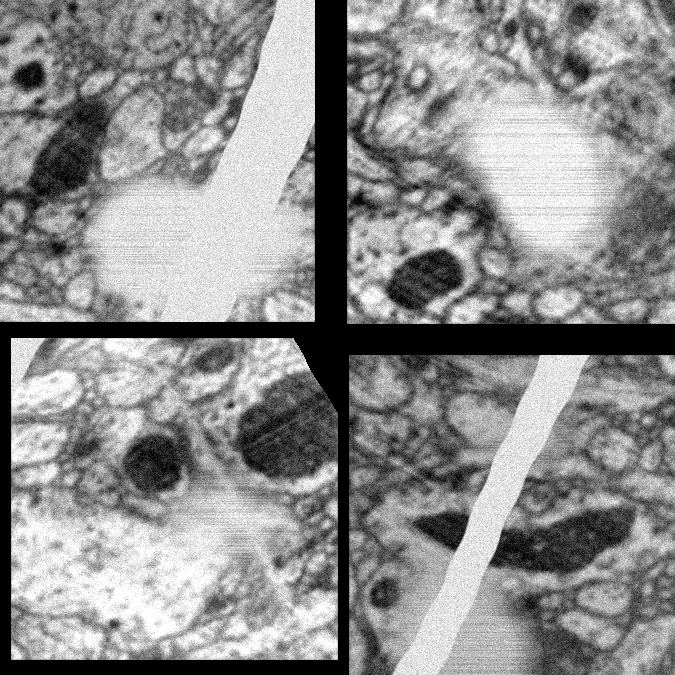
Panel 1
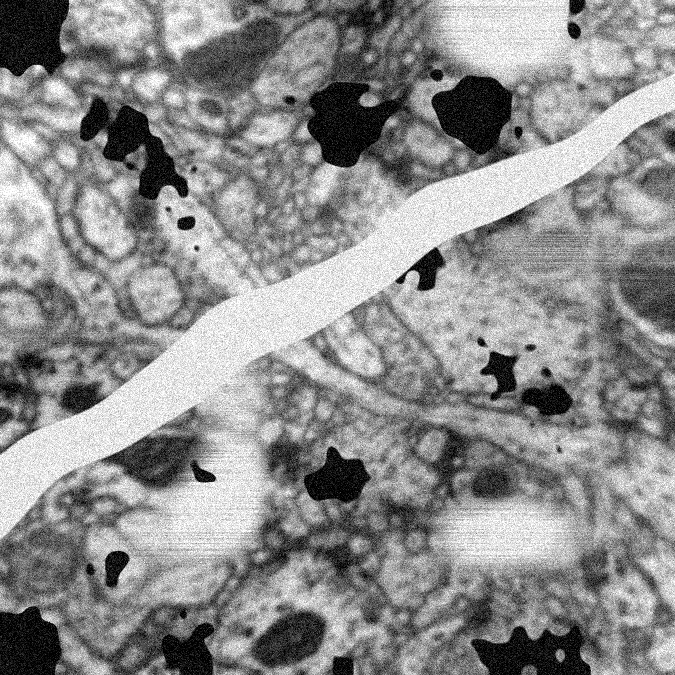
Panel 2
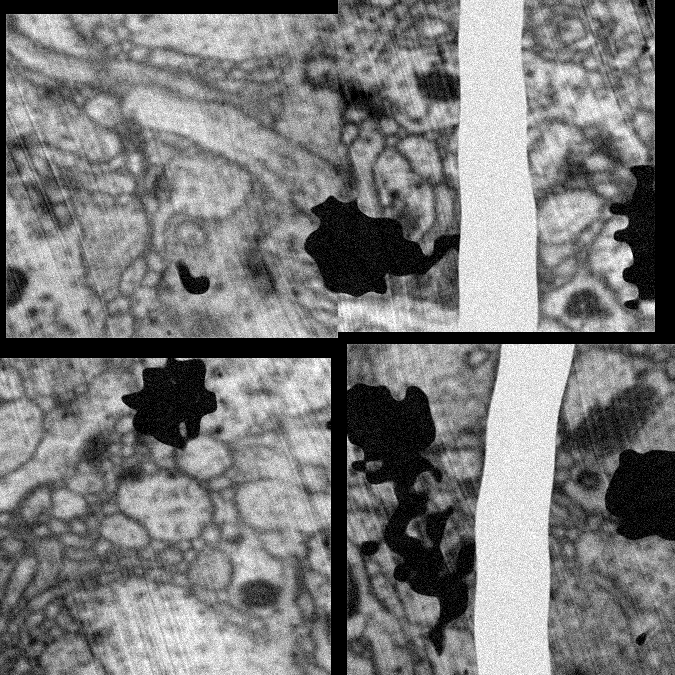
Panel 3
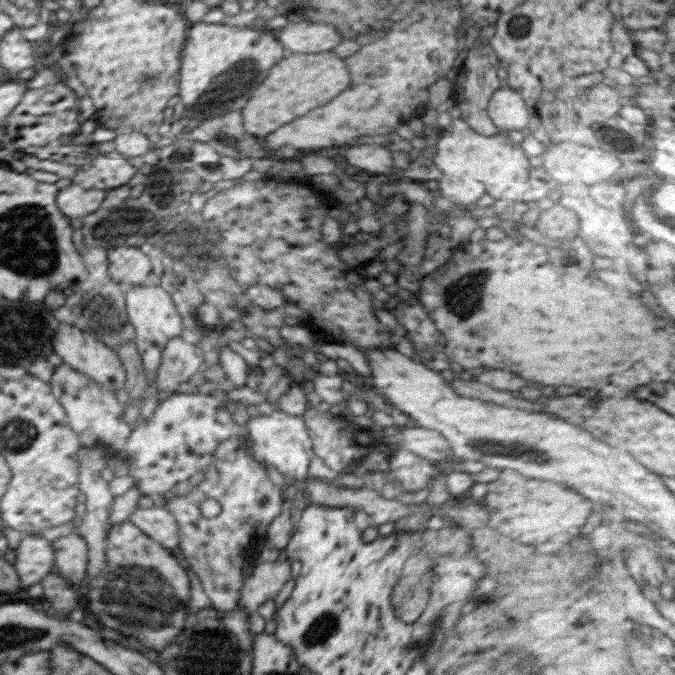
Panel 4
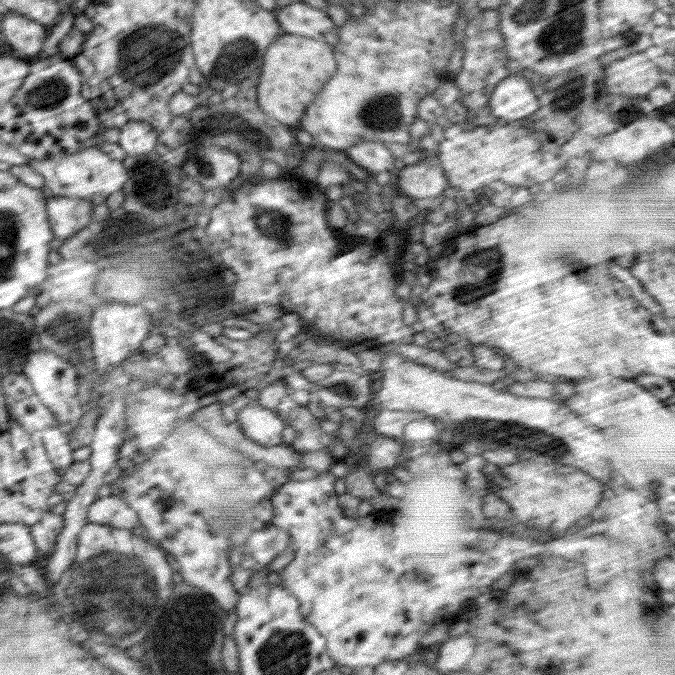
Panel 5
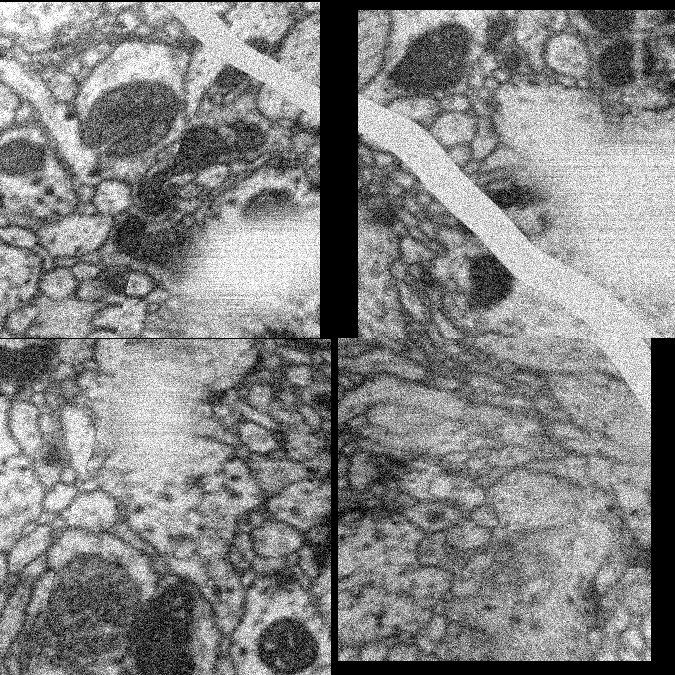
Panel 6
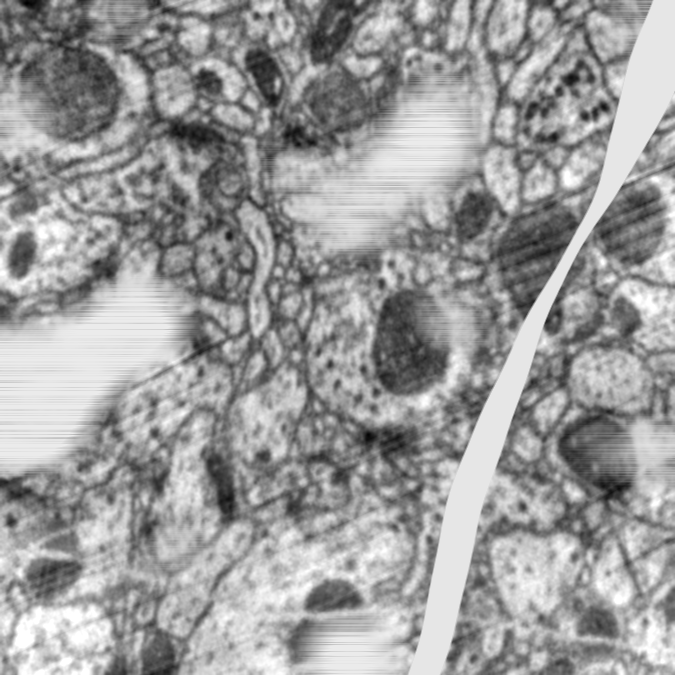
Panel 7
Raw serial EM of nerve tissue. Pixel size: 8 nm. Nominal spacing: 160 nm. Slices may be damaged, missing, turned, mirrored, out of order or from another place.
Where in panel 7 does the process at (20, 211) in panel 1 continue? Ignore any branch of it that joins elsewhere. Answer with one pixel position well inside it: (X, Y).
(539, 185)

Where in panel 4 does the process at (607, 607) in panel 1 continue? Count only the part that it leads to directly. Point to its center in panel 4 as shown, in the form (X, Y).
(157, 524)

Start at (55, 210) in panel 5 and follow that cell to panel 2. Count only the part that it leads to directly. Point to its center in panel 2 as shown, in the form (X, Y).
(21, 138)

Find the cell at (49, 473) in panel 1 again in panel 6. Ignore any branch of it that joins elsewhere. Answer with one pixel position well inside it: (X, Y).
(450, 128)

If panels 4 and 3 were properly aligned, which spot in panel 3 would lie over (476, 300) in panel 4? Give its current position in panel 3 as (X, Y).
(138, 644)

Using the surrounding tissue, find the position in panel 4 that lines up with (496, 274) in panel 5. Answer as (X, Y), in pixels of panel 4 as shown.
(509, 288)

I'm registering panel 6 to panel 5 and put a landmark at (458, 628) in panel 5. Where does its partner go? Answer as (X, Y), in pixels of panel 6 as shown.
(420, 616)

